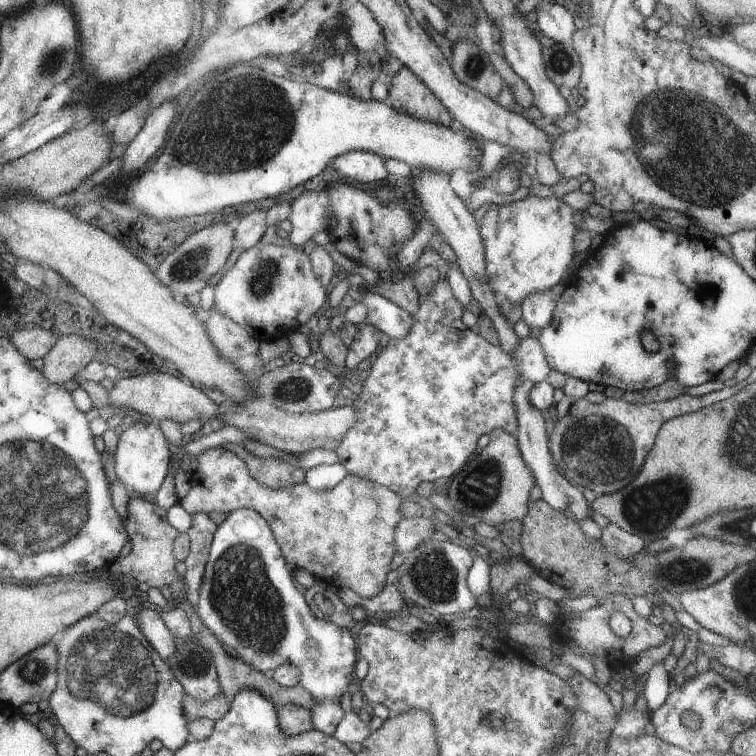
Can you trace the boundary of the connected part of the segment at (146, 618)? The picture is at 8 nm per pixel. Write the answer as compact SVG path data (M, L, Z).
M139 609L140 629L145 633L150 645L164 660L170 659L177 650L177 640L164 623L162 613L150 609Z

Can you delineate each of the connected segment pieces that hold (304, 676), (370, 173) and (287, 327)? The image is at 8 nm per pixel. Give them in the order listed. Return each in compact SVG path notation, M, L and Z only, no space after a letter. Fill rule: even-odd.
M238 509L227 515L226 520L217 525L210 553L212 555L208 557L200 591L195 596L197 614L204 626L253 670L269 674L285 663L296 666L299 686L304 691L308 690L314 699L311 709L313 729L333 736L345 716L341 697L354 689L352 681L360 659L355 634L312 613L307 599L296 589L293 567L286 562L271 526L256 510Z
M350 151L337 156L332 166L346 180L360 182L360 184L372 184L388 176L385 161L384 156L374 154L374 152Z
M256 243L242 251L230 270L222 271L221 280L215 286L214 310L228 316L232 322L243 326L259 341L287 338L296 331L304 330L305 324L326 302L326 286L316 278L308 248Z

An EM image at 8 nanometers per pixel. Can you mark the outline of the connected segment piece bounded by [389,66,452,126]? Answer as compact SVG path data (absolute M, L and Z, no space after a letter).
M402 67L389 86L392 108L412 118L450 126L452 115L434 92L412 70Z

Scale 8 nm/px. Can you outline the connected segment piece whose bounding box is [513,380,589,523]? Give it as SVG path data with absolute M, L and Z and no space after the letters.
M532 380L522 382L520 386L514 390L513 399L517 412L518 427L516 430L516 440L518 441L518 449L522 454L524 462L528 464L528 468L534 475L534 480L542 491L542 499L544 499L554 510L562 512L564 516L568 516L570 520L579 522L579 520L587 517L588 503L582 494L582 490L573 485L558 469L552 458L549 449L549 436L546 434L544 417L538 408L532 406L530 402L530 390L534 388L535 383Z

